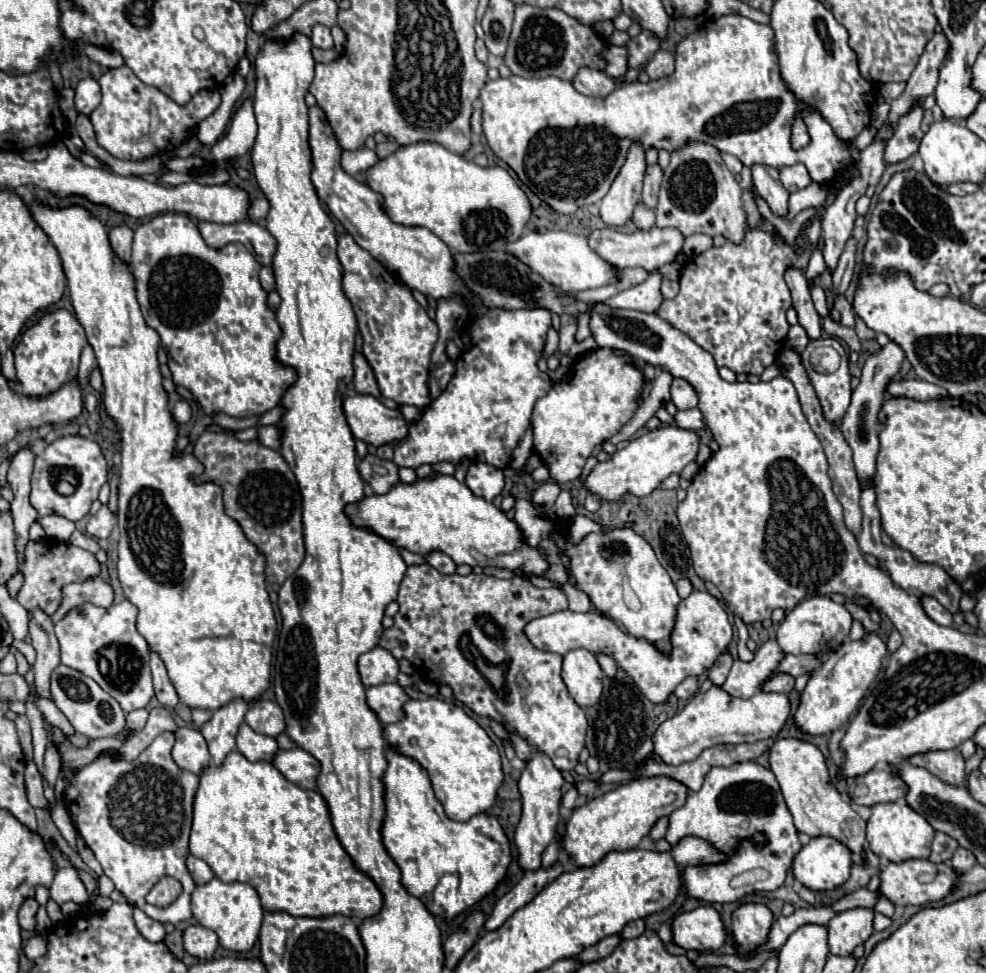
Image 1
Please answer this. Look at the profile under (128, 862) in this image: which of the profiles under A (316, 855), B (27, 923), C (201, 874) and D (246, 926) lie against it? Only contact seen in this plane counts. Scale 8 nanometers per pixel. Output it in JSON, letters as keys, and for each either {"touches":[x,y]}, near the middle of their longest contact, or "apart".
{"A":{"touches":[192,815]},"B":"apart","C":{"touches":[188,870]},"D":{"touches":[190,903]}}

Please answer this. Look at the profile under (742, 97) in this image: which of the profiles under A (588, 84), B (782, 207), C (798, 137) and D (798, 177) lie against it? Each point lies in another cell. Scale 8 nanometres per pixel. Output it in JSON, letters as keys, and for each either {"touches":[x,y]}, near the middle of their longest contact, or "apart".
{"A":{"touches":[589,94]},"B":{"touches":[765,165]},"C":{"touches":[807,131]},"D":{"touches":[804,166]}}

